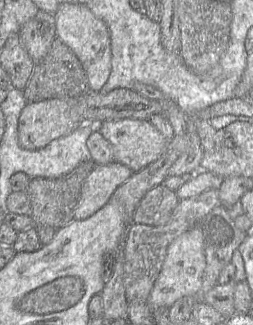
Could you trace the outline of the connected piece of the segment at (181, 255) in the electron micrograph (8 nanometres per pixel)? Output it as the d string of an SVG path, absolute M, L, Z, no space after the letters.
M198 225L182 233L168 246L161 271L146 301L149 308L170 308L182 297L195 297L195 303L201 300L199 290L205 267L204 236L201 226Z

